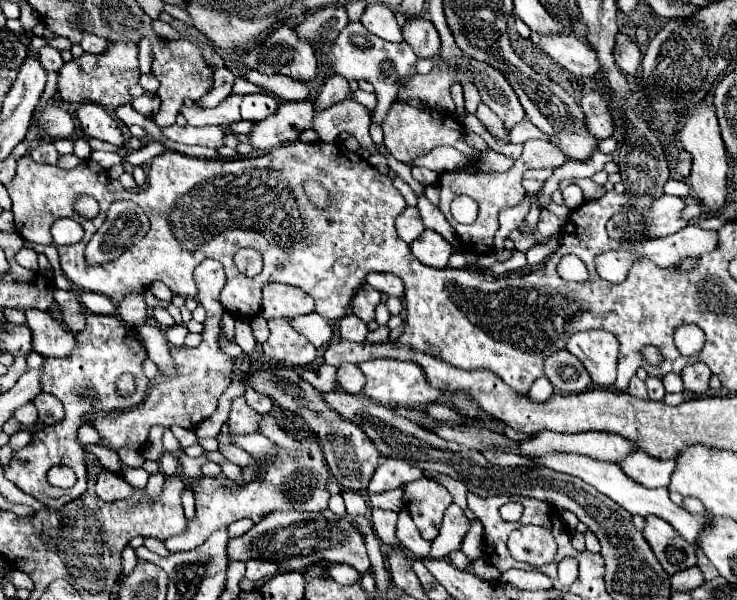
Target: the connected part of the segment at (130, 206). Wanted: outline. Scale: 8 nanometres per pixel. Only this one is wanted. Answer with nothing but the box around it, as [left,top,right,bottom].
[85,201,149,265]

